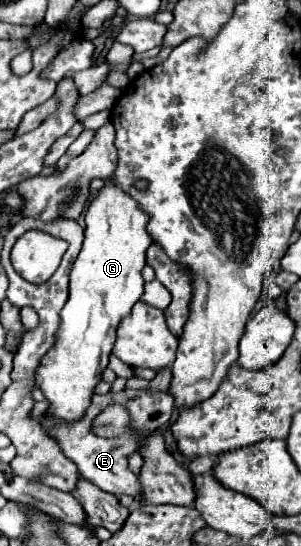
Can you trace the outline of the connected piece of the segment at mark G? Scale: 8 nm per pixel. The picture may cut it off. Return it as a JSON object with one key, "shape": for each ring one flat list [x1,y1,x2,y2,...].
{"shape":[[112,179,90,201,84,221,86,239,70,273,70,297,62,309,58,341,38,369,38,385,50,401,48,411,64,421,76,421,88,409,94,385,108,365,116,327,142,297,142,267,146,265,146,249,152,245,148,215]]}

